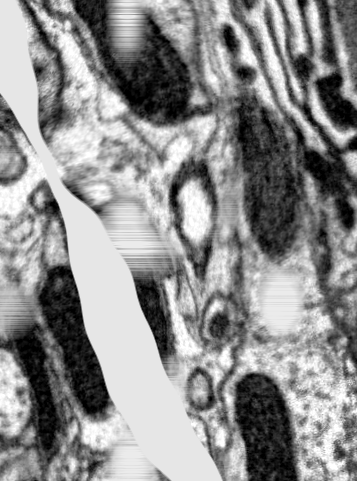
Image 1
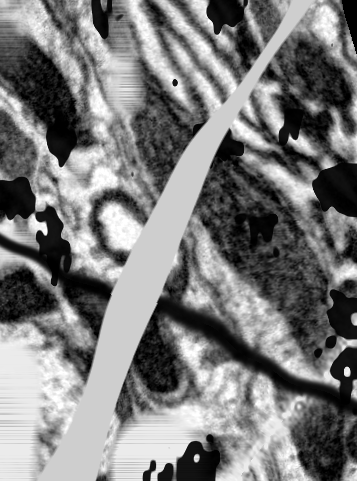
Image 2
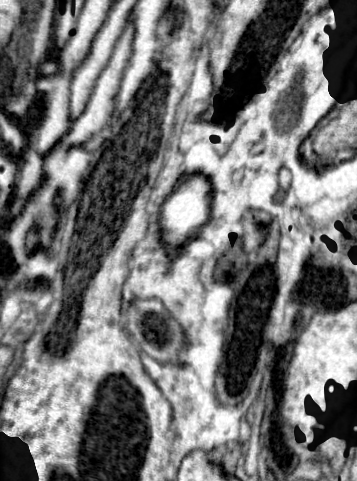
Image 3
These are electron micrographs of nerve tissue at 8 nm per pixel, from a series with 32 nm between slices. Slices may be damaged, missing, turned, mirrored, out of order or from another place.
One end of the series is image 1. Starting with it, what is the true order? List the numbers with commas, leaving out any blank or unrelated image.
1, 3, 2

